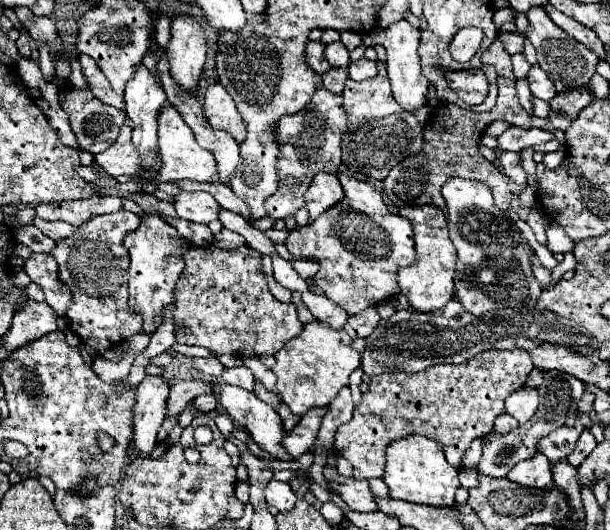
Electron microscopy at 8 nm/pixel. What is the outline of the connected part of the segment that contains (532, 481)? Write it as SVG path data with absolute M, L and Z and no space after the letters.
M537 454L535 458L529 458L527 462L519 462L519 466L515 466L507 478L517 482L519 486L541 488L541 490L553 488L551 464L543 454Z

